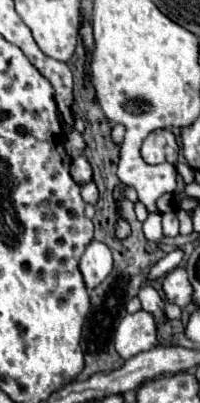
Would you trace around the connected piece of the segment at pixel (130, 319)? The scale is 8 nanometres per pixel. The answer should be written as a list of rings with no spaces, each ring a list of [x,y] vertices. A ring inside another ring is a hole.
[[[147,311],[127,315],[115,333],[115,349],[123,359],[149,351],[157,343],[157,321]]]

